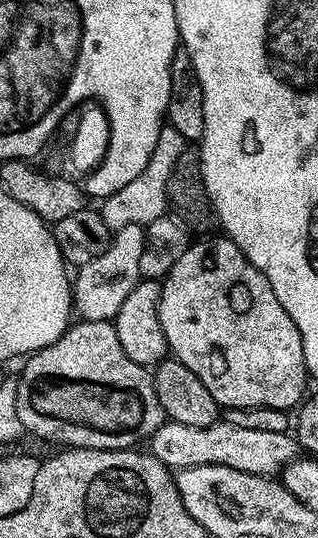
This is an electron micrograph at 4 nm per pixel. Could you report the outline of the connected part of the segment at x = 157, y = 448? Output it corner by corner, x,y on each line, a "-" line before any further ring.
225,420
213,422
204,428
163,421
162,426
148,439
148,450
156,460
175,471
216,464
263,476
277,475
283,466
294,461
300,454
298,439
293,433
259,432
257,428
239,428
237,424

